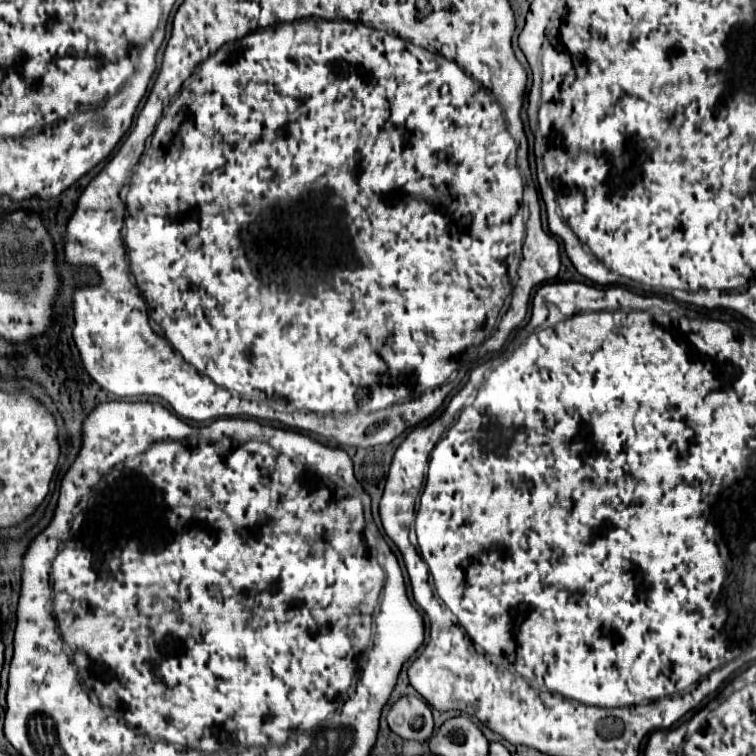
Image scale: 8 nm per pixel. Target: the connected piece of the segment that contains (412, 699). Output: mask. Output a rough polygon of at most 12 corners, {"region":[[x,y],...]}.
{"region":[[400,696],[388,710],[388,726],[406,740],[428,740],[430,706]]}

